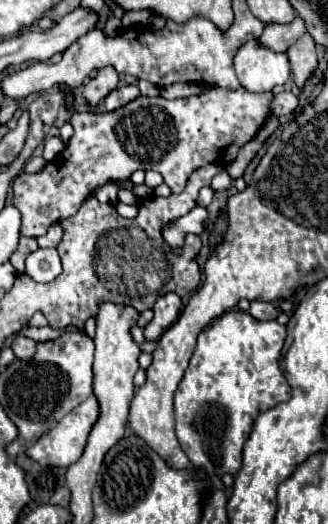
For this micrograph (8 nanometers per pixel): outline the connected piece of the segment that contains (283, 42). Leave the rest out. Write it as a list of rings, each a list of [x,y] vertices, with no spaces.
[[[295,16],[295,20],[291,24],[267,24],[263,34],[257,38],[261,42],[261,46],[267,46],[275,52],[287,52],[287,48],[291,44],[295,44],[295,40],[299,36],[305,34],[305,26],[303,20],[299,16]]]

